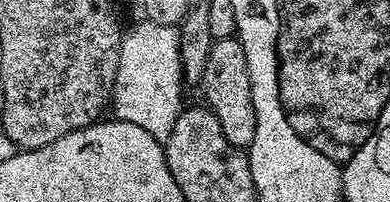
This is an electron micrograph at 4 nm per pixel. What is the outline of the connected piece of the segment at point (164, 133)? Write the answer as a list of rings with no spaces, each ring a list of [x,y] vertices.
[[[139,20],[131,30],[123,33],[112,99],[113,117],[117,121],[136,124],[136,128],[144,128],[148,136],[163,144],[168,136],[172,136],[172,128],[184,109],[184,79],[180,60],[182,44],[178,31],[178,26]]]

